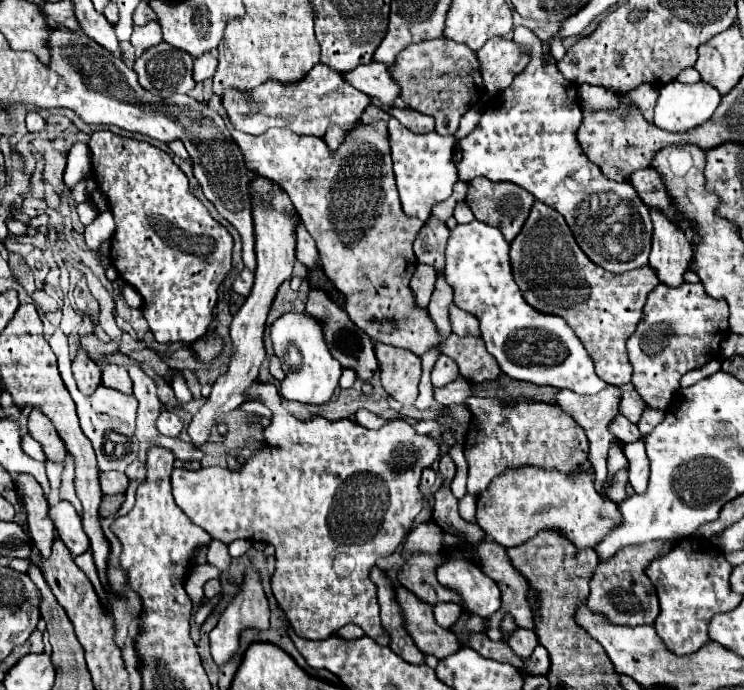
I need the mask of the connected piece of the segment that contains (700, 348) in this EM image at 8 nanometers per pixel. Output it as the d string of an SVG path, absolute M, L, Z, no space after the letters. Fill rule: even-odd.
M658 284L644 306L644 318L628 338L630 364L634 366L634 386L650 408L666 410L680 388L680 378L698 366L720 356L720 342L728 336L728 304L710 298L700 284L668 288Z

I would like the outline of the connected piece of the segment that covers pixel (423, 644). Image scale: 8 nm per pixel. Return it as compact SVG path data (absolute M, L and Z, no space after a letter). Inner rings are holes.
M402 586L396 588L396 600L404 616L404 628L422 654L430 654L442 660L462 648L458 646L458 638L454 638L452 630L436 624L430 604L426 606L426 602L420 602L412 592Z

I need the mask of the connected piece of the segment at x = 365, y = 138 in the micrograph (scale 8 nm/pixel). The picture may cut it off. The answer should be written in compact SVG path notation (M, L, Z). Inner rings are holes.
M212 96L208 104L224 118L246 158L246 166L278 182L288 192L304 228L316 240L324 274L344 294L346 312L358 328L374 342L406 348L416 356L422 356L424 350L440 348L458 364L460 376L472 384L500 376L498 362L478 336L450 334L450 338L438 338L438 328L434 328L428 310L418 308L414 302L410 278L418 260L414 258L412 242L424 222L410 218L400 206L386 122L356 126L346 136L346 142L336 152L330 152L322 138L298 136L286 128L270 128L262 136L238 132L228 122L218 96ZM382 318L394 318L400 330L382 334Z

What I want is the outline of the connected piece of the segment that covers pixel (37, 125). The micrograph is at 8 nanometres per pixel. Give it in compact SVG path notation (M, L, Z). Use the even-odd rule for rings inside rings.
M34 110L34 112L28 112L28 114L26 114L26 128L28 128L28 132L40 132L40 130L46 128L46 122L44 122L44 118Z

